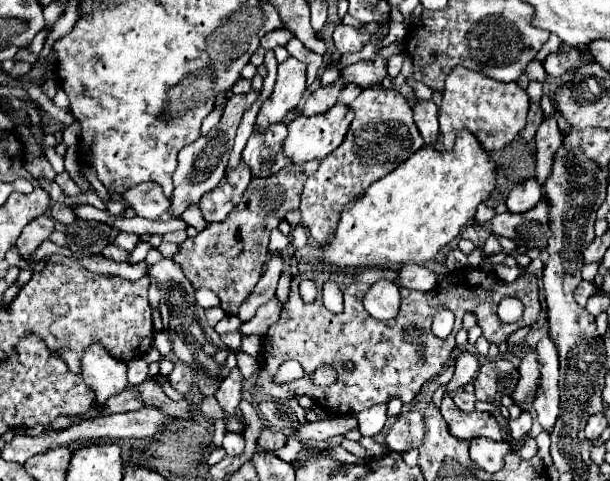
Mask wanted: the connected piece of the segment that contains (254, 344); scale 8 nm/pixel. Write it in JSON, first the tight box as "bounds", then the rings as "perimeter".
{"bounds":[242,335,262,357],"perimeter":[[[250,335],[250,337],[244,337],[242,341],[242,351],[248,353],[248,355],[254,355],[258,357],[260,351],[262,351],[262,339],[256,337],[256,335]]]}

